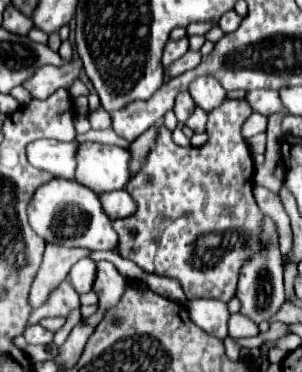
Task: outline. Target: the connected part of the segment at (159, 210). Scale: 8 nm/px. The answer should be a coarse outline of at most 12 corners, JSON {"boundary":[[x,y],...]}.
{"boundary":[[225,98],[207,144],[165,126],[127,184],[119,254],[189,300],[235,296],[263,218]]}

